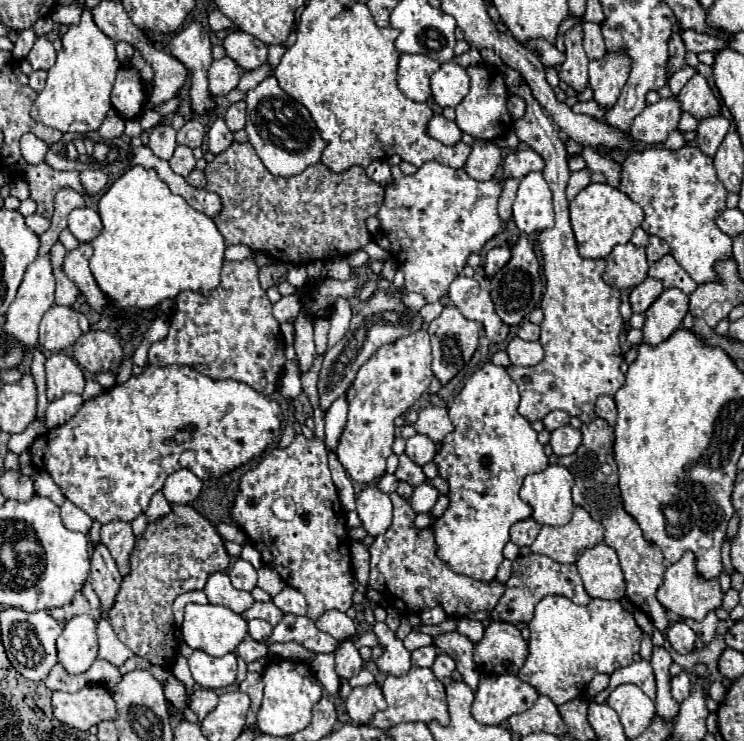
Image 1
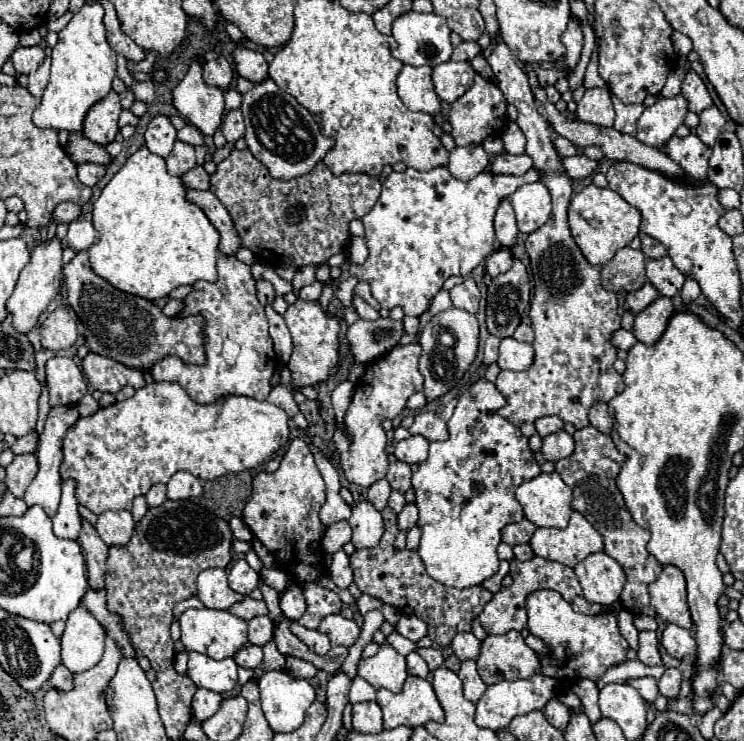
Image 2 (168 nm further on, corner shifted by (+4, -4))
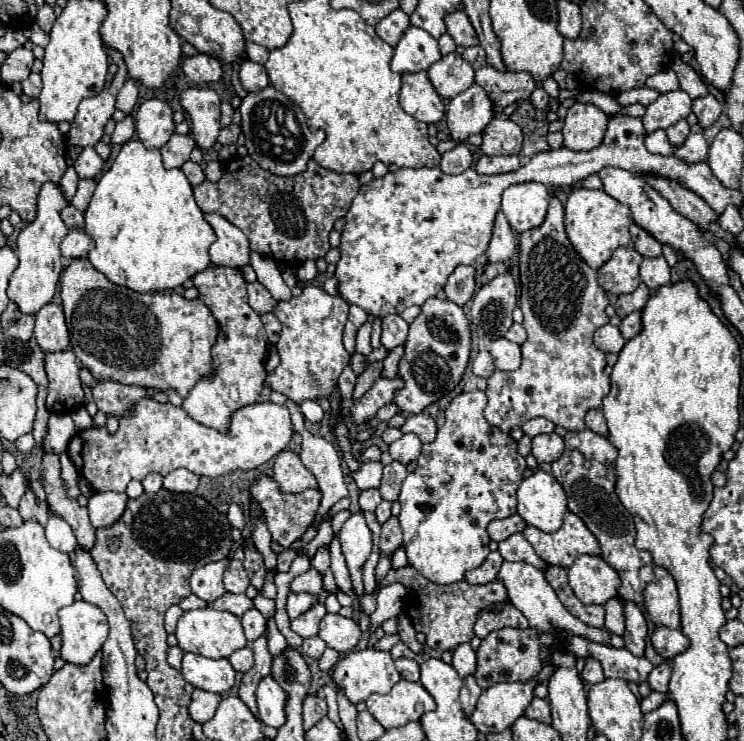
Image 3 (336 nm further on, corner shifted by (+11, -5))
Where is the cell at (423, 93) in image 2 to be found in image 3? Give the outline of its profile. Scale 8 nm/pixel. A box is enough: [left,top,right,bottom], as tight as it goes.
[401,71,445,123]

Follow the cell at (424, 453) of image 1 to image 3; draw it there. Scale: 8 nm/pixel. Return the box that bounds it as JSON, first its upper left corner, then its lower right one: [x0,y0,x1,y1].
[389,433,421,465]

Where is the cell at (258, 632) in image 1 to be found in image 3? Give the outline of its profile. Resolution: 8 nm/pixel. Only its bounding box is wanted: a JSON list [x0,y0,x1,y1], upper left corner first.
[241,607,265,643]

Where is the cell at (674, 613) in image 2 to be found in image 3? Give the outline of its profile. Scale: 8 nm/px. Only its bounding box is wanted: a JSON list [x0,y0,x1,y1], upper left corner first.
[643,567,681,629]

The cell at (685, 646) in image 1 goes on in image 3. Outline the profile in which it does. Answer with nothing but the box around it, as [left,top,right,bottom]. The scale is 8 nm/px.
[651,627,689,659]

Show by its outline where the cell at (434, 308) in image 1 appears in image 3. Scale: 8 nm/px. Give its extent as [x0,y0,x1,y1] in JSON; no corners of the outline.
[381,315,409,351]

